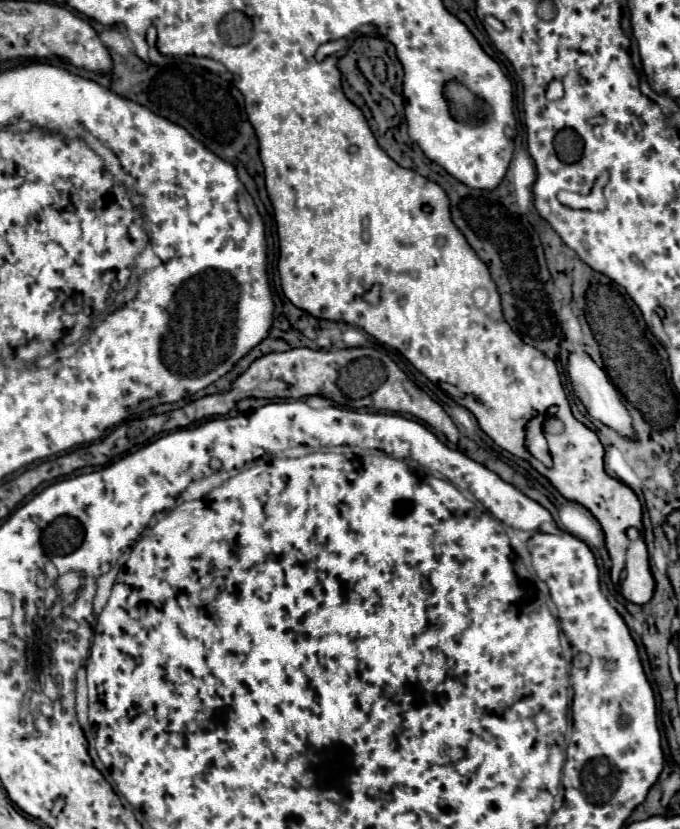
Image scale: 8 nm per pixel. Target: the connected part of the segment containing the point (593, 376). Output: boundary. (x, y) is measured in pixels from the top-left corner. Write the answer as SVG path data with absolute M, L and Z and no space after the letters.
M584 352L570 354L570 358L568 358L568 374L570 374L572 388L574 388L576 396L582 400L582 404L586 406L586 410L588 410L588 414L592 418L600 420L602 424L606 424L608 428L612 428L620 436L624 436L628 440L636 440L636 430L632 426L632 418L630 418L628 410L626 410L626 406L622 404L622 400L618 396L618 390L608 380L606 372L600 366L596 366L594 360L588 354L584 354Z

